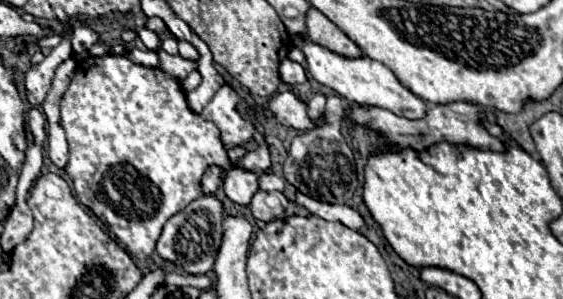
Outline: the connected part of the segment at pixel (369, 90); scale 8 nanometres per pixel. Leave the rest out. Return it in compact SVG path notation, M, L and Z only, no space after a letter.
M293 38L295 46L299 46L305 56L307 56L307 68L313 74L313 78L325 86L329 86L331 90L335 90L337 94L341 94L343 98L355 102L355 104L367 104L367 106L379 106L385 110L391 110L397 116L409 118L409 120L421 120L427 116L427 104L417 98L409 88L405 88L397 76L383 64L379 64L377 60L371 60L367 56L363 58L345 58L339 56L319 44L313 42L301 42L299 38Z

